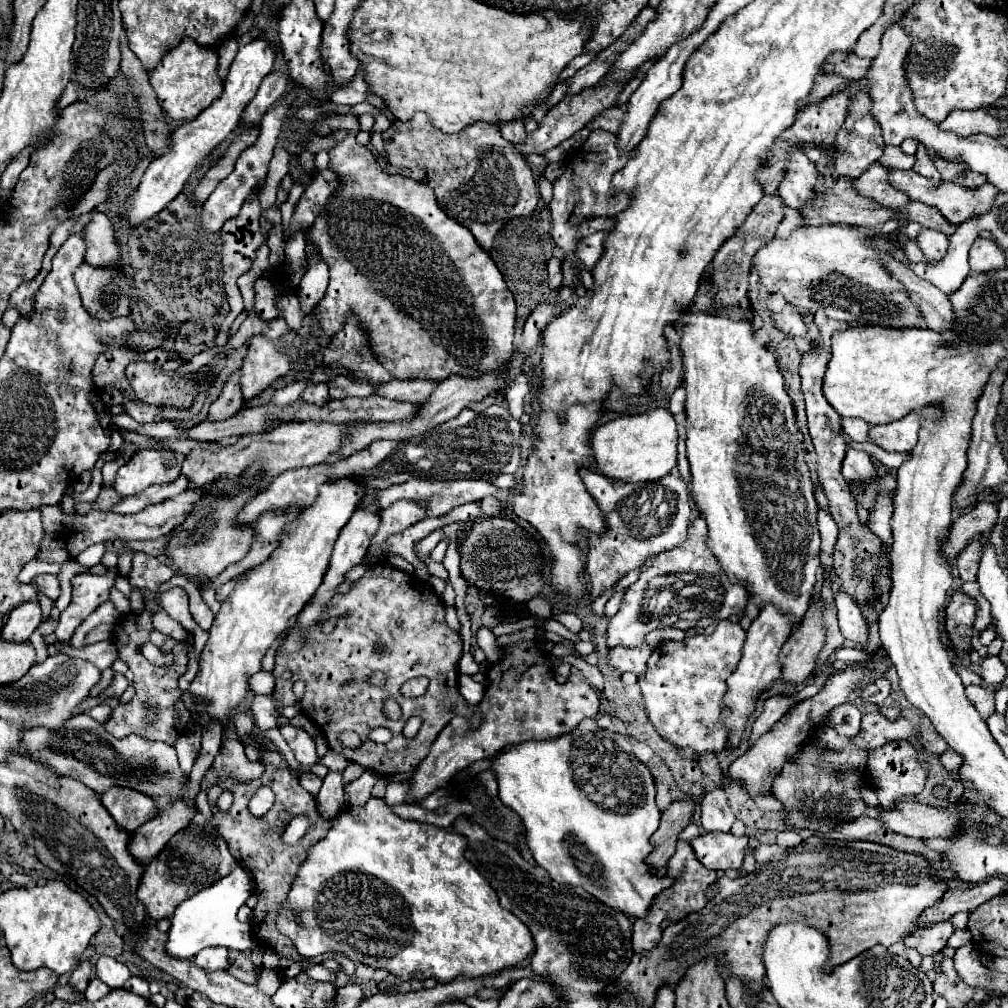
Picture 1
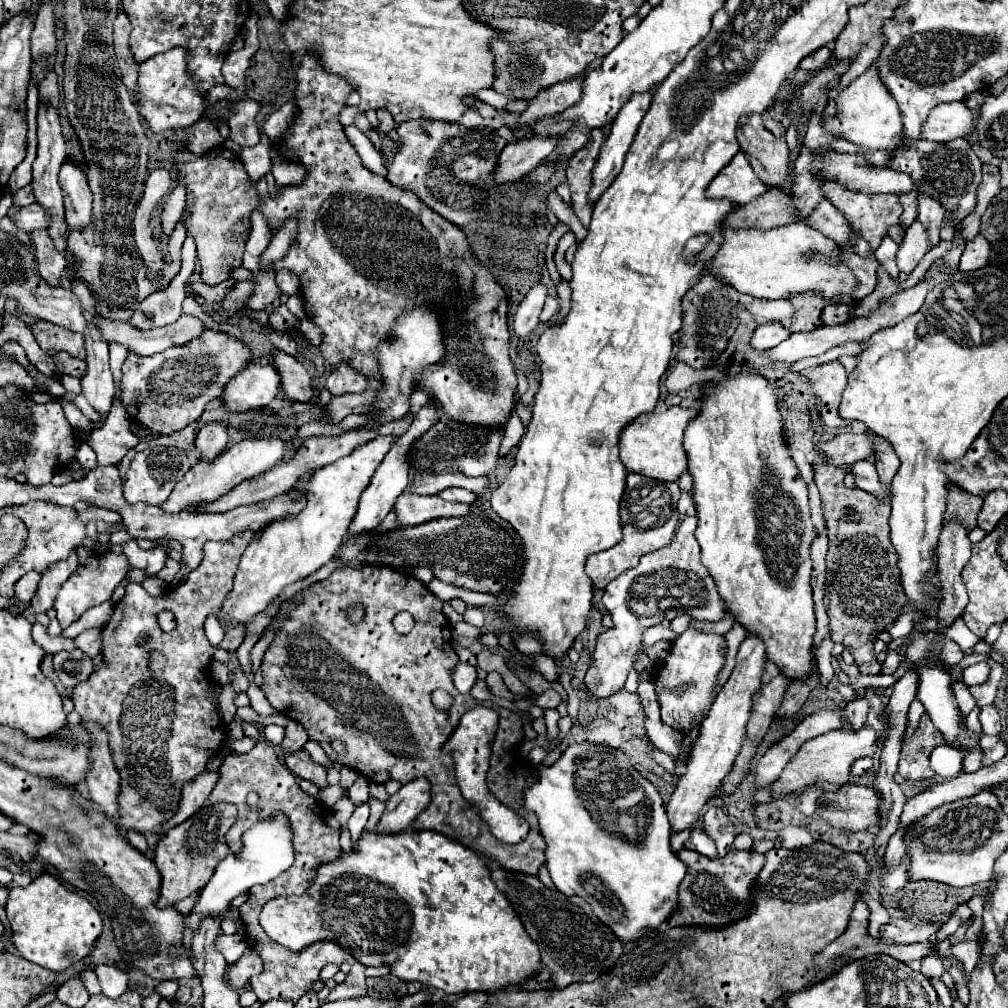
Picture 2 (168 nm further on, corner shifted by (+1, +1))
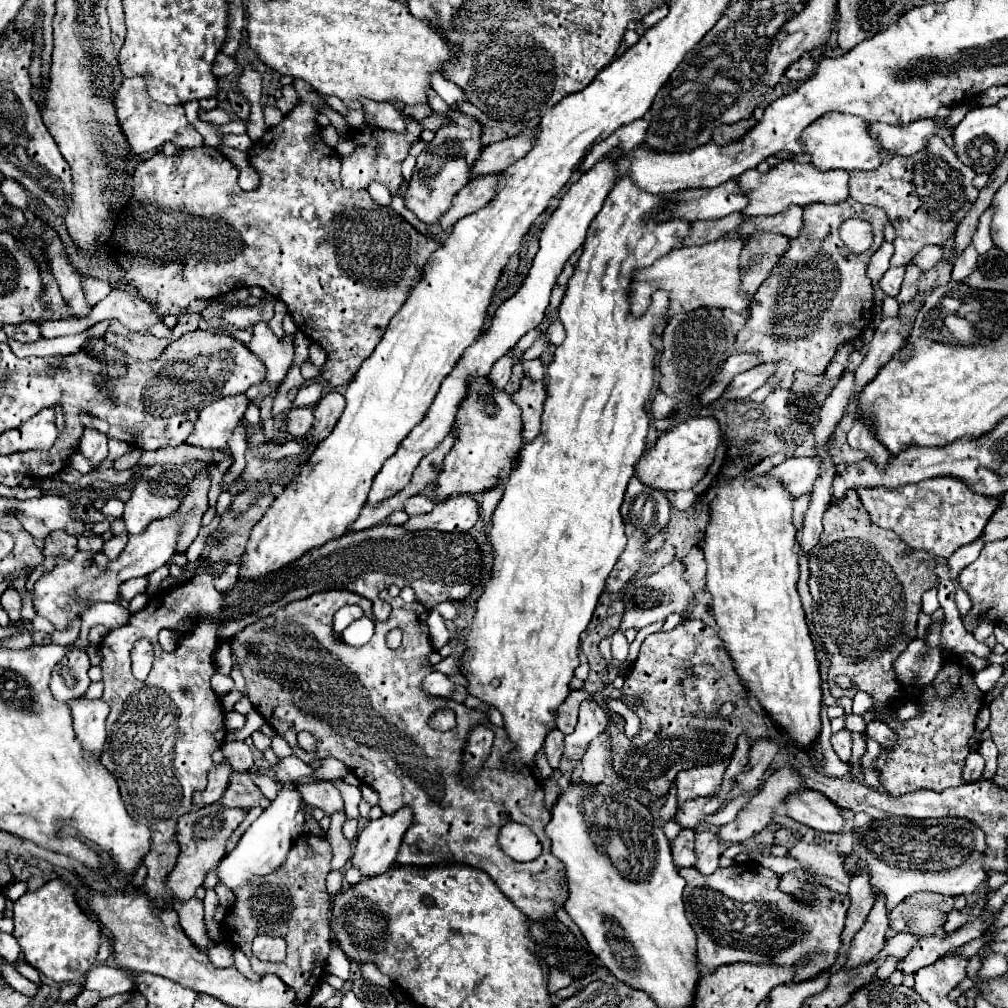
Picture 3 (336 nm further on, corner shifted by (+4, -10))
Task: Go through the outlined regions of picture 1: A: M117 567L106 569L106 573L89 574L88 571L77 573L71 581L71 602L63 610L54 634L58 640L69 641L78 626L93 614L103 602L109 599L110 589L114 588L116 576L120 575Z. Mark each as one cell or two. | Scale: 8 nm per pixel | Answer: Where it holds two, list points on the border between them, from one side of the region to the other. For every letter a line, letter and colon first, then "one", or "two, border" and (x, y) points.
A: one

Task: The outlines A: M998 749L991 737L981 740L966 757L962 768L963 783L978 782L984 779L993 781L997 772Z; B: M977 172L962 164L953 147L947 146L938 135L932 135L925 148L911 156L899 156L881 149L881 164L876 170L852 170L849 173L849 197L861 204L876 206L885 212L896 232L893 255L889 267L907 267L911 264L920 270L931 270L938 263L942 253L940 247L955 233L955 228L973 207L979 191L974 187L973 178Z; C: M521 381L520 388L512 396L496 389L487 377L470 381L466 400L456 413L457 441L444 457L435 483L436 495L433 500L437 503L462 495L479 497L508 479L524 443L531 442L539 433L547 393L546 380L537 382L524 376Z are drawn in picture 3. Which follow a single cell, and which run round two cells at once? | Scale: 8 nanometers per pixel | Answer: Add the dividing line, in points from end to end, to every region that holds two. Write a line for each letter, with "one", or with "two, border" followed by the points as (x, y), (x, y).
A: two, border (975, 748), (984, 761), (982, 778)
B: two, border (939, 246), (937, 244), (923, 246), (911, 258), (910, 263)
C: two, border (511, 396), (510, 398), (520, 408), (522, 420), (521, 436), (525, 442)

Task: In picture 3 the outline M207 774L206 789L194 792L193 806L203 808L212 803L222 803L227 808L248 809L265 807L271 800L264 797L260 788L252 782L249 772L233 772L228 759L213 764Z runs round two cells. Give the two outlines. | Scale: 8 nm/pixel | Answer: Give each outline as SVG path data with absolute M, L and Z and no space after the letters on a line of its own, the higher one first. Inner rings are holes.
M224 759L222 764L213 764L209 771L206 789L194 792L193 806L195 808L203 808L208 804L219 803L224 791L227 790L230 775L233 773L228 759Z
M250 771L233 772L220 803L227 808L243 808L248 811L256 806L265 807L271 800L264 797L260 788L252 781Z

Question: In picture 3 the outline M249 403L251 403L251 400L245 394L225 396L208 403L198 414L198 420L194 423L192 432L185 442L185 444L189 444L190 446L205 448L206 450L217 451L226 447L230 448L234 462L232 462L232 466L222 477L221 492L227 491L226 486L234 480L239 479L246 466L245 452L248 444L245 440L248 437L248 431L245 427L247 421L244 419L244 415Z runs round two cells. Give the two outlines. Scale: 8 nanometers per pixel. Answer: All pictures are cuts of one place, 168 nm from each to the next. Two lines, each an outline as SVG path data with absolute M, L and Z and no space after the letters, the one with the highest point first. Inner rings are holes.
M245 394L225 396L208 403L198 414L185 444L206 450L228 447L234 429L244 417L251 400Z
M244 417L239 421L236 428L234 429L231 439L228 440L228 447L233 454L232 466L225 473L221 480L221 492L227 491L226 486L232 483L234 480L239 479L239 476L243 472L246 466L245 452L247 449L246 437L248 437L248 431L245 425L247 421Z

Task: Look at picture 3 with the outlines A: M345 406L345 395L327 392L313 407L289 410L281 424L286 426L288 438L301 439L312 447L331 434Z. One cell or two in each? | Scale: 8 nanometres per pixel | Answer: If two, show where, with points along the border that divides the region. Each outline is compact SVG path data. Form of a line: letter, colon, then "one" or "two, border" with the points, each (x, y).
A: two, border (311, 407), (312, 425), (301, 439)

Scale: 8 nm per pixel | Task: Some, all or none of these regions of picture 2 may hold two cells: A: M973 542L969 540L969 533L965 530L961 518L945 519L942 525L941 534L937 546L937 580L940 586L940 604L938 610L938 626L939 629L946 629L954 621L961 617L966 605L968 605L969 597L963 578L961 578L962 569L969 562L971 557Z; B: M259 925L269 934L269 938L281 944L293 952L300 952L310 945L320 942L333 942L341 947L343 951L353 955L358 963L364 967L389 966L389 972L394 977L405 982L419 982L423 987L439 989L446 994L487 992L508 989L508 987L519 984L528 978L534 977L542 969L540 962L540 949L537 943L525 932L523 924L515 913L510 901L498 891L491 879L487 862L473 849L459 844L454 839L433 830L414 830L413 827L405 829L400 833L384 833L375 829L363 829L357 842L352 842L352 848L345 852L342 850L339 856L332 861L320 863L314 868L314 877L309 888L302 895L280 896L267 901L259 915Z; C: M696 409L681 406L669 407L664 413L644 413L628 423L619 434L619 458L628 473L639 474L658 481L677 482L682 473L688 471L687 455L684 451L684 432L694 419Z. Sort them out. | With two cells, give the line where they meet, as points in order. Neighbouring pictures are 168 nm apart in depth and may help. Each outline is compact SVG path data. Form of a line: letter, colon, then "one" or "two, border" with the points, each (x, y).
A: one
B: one
C: one

